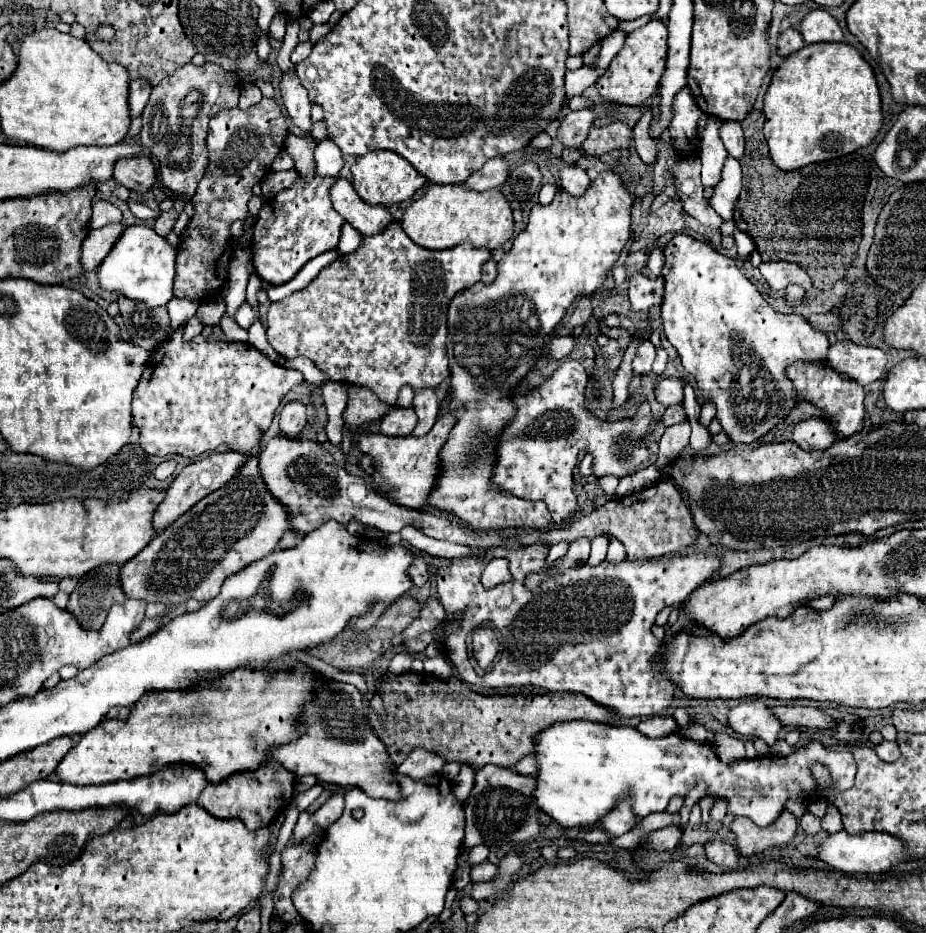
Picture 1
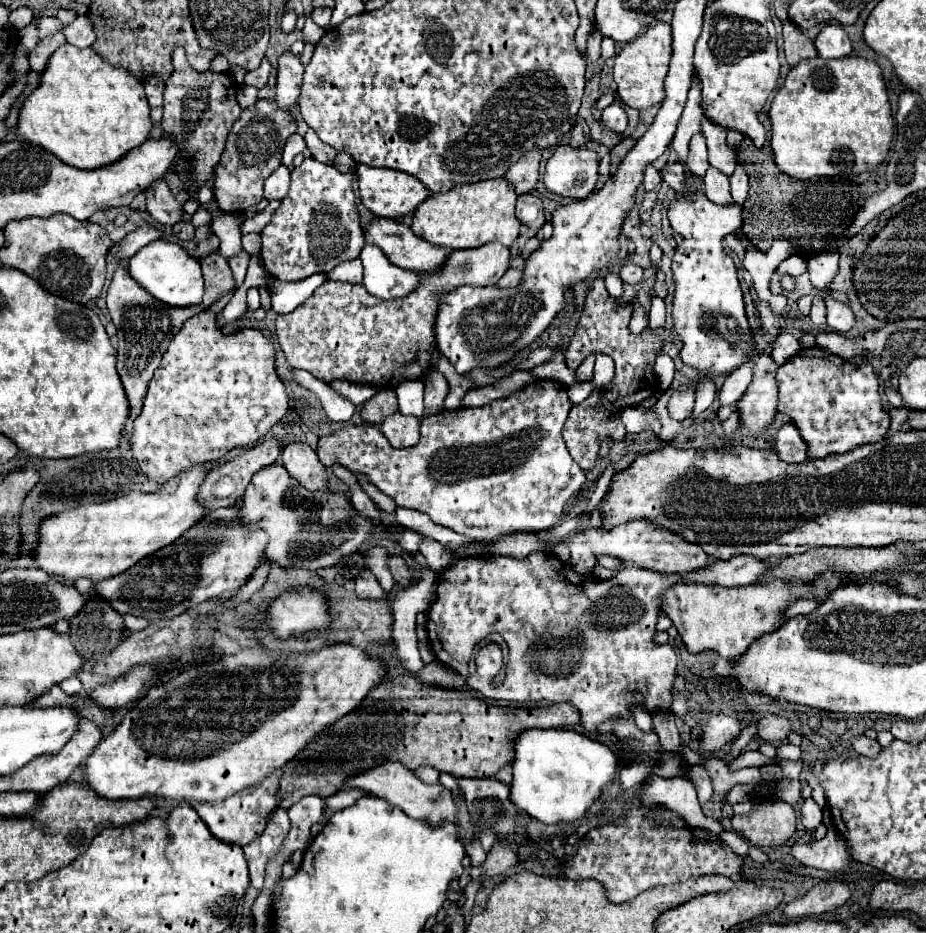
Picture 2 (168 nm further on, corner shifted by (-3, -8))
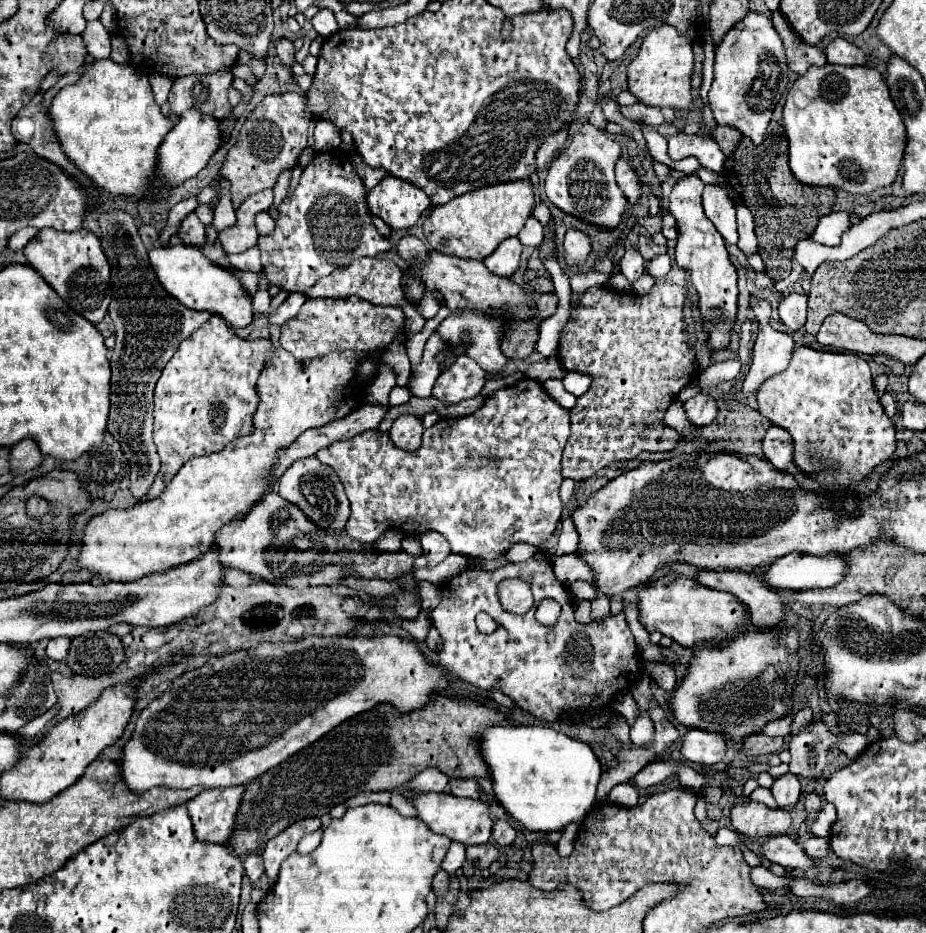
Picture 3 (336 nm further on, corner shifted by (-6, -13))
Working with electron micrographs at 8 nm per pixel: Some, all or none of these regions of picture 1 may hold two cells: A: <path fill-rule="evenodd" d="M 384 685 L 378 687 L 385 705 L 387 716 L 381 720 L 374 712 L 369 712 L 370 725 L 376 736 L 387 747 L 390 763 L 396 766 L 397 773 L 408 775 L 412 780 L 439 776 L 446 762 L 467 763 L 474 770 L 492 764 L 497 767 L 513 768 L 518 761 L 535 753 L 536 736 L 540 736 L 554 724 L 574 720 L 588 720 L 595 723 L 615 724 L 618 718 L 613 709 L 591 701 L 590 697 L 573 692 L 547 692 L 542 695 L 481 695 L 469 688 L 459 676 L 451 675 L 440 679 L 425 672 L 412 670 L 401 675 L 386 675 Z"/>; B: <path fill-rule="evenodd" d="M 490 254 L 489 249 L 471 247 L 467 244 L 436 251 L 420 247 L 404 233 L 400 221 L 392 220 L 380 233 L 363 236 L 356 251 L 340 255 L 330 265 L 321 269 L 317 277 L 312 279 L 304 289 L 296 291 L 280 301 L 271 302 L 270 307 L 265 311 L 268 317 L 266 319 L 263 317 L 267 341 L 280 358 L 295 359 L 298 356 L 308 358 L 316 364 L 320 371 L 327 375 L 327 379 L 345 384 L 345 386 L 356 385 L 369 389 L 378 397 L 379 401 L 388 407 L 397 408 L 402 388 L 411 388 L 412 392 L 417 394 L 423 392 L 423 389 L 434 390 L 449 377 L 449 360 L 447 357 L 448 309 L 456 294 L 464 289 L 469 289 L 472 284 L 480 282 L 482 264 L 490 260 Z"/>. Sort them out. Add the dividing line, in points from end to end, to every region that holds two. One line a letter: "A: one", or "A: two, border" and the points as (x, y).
A: two, border (446, 761), (437, 752), (417, 747), (396, 766)
B: one

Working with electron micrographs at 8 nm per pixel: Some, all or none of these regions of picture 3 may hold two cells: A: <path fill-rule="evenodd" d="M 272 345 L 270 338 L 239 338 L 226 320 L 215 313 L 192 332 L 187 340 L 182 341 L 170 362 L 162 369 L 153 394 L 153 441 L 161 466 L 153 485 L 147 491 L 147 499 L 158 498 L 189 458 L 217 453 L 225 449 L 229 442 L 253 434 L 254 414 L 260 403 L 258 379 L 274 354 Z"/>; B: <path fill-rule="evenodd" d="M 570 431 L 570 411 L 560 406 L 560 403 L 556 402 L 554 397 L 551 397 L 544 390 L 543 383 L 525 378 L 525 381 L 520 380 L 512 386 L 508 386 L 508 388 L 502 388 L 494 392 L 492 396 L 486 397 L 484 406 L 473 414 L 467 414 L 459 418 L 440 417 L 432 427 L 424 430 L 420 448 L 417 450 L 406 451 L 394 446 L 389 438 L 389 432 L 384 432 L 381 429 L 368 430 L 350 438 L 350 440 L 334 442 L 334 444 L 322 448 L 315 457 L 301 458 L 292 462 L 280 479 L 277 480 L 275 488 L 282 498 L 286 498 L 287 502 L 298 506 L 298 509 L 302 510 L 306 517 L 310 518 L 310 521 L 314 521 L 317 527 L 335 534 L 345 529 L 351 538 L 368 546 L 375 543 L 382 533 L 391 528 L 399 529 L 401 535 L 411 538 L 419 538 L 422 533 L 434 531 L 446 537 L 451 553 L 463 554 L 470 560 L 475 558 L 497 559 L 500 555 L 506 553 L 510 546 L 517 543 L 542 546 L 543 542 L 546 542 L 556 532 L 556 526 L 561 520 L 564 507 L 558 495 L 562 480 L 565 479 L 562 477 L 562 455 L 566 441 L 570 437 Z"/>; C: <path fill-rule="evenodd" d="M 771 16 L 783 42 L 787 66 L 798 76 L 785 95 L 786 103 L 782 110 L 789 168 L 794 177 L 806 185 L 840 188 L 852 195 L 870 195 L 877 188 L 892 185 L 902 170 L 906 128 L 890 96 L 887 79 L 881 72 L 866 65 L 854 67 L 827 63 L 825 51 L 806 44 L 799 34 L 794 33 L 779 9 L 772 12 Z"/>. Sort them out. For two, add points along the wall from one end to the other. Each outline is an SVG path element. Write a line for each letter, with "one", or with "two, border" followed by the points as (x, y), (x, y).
A: one
B: two, border (315, 458), (328, 465), (341, 482), (349, 504), (345, 528)
C: two, border (827, 63), (812, 65), (803, 74), (798, 76)

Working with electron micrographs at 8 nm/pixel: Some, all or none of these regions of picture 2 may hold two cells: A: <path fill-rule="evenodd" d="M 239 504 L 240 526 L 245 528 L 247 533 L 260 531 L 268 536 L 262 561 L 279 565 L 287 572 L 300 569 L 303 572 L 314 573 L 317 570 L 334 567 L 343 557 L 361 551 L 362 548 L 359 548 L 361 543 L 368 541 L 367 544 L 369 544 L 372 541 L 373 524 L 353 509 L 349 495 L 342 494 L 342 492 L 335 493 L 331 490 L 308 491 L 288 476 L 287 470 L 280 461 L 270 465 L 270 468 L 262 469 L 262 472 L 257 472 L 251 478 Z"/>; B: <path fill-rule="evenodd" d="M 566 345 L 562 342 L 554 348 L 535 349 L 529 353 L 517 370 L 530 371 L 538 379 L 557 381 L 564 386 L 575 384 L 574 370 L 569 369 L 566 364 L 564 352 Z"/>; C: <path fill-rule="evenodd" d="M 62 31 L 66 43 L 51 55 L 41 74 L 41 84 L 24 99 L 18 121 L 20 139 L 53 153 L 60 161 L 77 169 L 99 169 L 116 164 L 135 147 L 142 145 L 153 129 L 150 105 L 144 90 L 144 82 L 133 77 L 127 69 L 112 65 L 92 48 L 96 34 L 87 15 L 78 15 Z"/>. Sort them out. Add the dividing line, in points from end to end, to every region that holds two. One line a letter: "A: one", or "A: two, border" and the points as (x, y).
A: one
B: two, border (554, 348), (553, 354), (547, 360), (535, 364), (529, 369)
C: two, border (66, 43), (69, 42), (78, 48), (91, 48)

